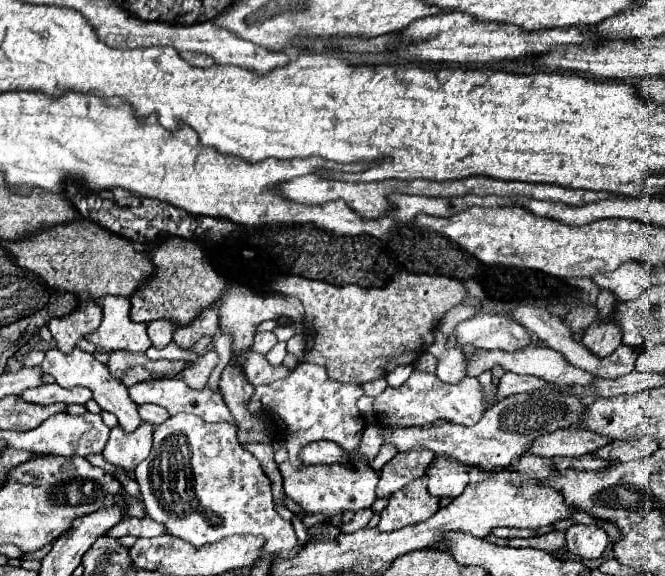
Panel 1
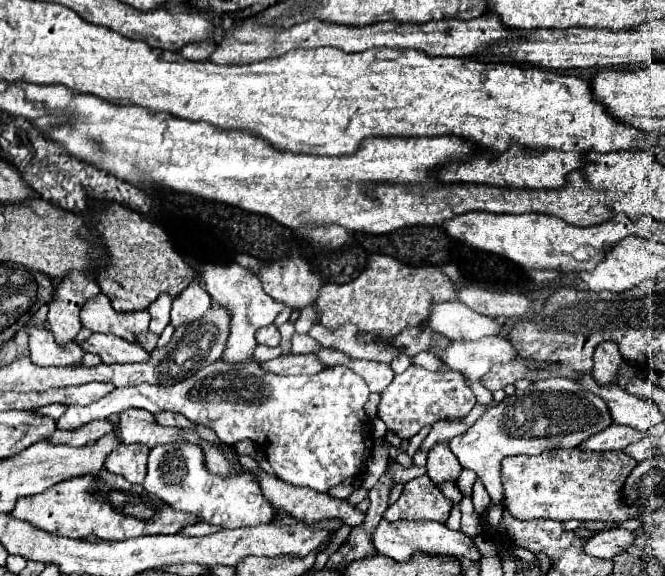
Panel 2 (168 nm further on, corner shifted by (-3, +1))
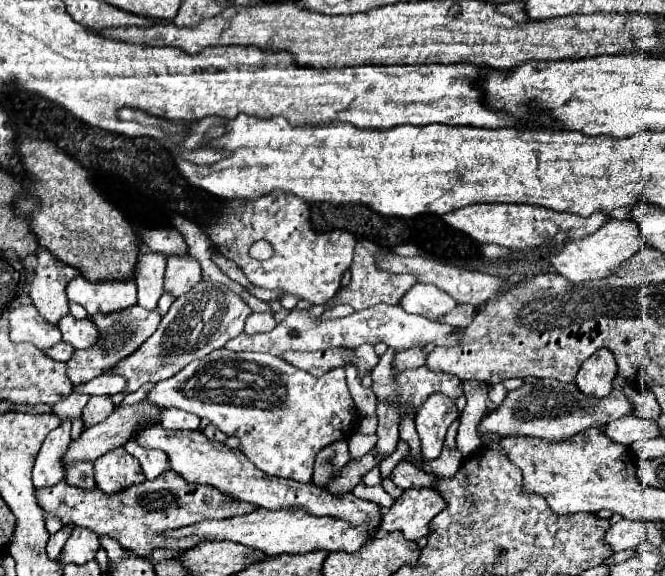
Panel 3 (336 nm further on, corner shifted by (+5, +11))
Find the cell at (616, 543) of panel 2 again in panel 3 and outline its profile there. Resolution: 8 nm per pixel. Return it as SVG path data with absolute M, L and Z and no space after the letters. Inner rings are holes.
M622 519L606 531L606 543L612 547L612 551L634 549L642 543L644 535L646 535L644 523Z

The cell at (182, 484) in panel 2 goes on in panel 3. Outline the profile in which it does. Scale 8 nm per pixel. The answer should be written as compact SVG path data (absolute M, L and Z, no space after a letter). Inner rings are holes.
M134 439L128 441L128 443L124 445L124 449L126 449L126 453L134 455L134 457L140 461L146 479L156 479L156 477L162 475L166 469L170 469L168 457L166 457L162 451L158 451L158 449L144 449L144 447L138 445Z

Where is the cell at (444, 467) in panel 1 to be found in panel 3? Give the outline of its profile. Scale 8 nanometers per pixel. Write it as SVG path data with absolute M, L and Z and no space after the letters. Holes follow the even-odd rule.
M432 393L422 403L422 409L416 411L414 423L416 423L418 437L422 441L424 459L436 459L440 455L446 431L458 415L460 411L456 403L442 393Z

